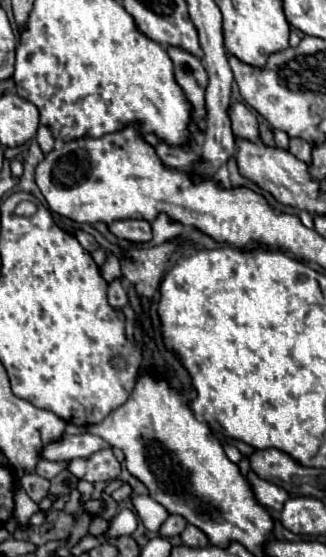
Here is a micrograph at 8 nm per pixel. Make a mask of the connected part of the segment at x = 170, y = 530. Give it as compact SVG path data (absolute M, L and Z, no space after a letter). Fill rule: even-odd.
M169 516L167 520L165 520L165 524L161 526L161 530L159 530L159 534L165 534L165 536L175 536L179 530L183 530L185 528L185 520L183 518L179 518L179 516ZM171 520L179 520L181 522L181 526L179 524L173 524Z

